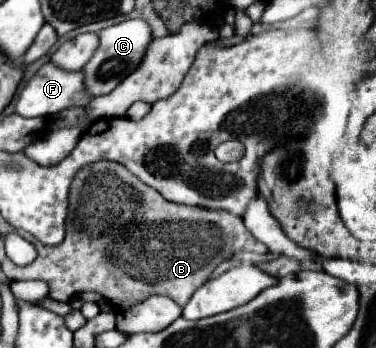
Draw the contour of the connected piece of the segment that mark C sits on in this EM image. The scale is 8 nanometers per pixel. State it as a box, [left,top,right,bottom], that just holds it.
[84,18,154,96]

